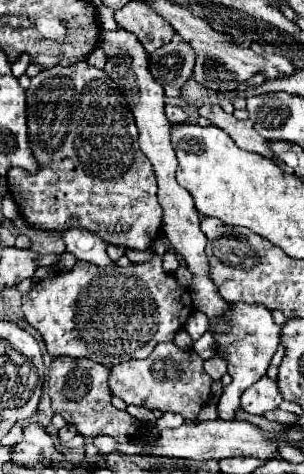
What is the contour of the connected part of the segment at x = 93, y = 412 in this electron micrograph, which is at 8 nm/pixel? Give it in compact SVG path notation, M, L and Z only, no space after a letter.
M57 357L51 363L49 371L49 395L51 407L67 423L75 425L77 431L85 437L95 437L99 433L111 435L117 443L133 441L141 429L141 423L131 417L127 411L119 411L111 405L111 391L107 387L109 369L91 361L75 357Z

